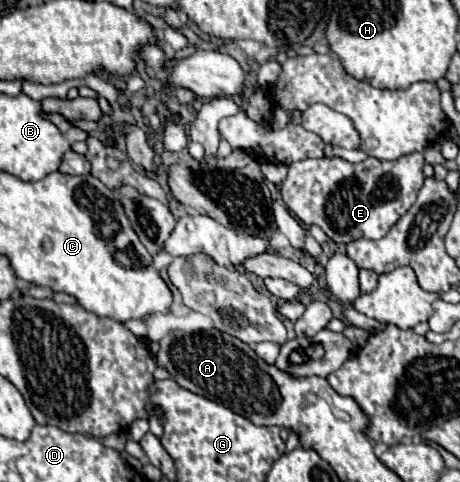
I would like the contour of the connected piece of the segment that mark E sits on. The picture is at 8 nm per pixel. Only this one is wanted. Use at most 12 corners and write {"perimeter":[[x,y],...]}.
{"perimeter":[[420,152],[288,166],[284,204],[336,244],[380,240],[424,182]]}

